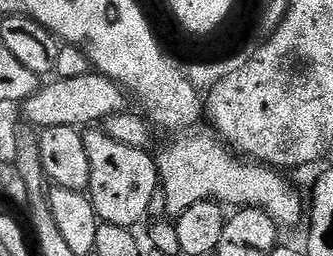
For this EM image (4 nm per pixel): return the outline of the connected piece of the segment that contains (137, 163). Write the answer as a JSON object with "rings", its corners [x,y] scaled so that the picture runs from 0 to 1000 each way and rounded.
{"rings":[[[309,504],[258,508],[249,566],[261,582],[261,629],[273,629],[261,758],[294,859],[390,895],[408,891],[408,871],[438,863],[444,801],[477,727],[468,617],[438,582],[393,582],[357,551],[333,551]]]}

